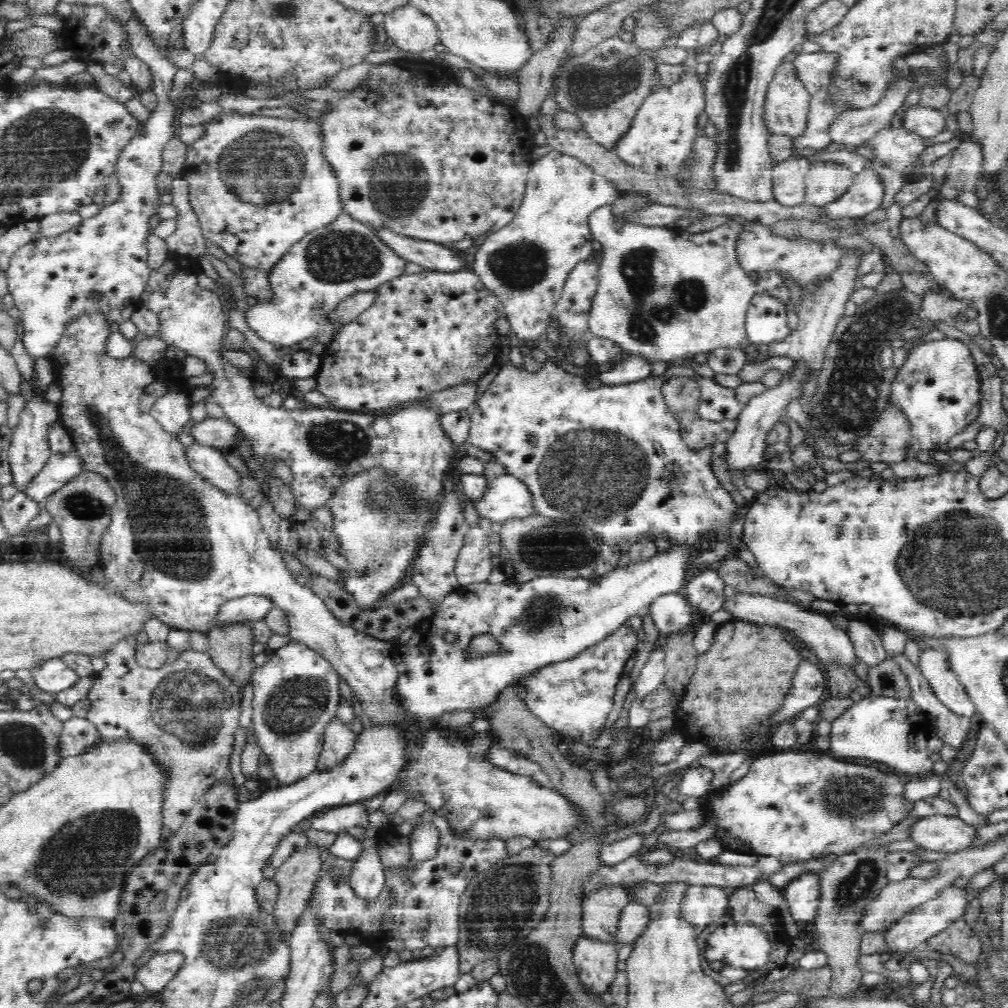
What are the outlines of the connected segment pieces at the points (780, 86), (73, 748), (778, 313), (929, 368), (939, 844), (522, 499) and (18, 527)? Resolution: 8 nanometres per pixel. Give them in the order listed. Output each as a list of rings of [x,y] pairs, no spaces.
[[[784,62],[778,67],[767,92],[765,104],[766,127],[772,134],[788,135],[793,140],[798,140],[806,134],[807,117],[811,103],[811,94],[798,80],[793,63]]]
[[[71,717],[62,723],[62,728],[57,747],[61,758],[78,756],[102,740],[94,725],[86,722],[86,718]]]
[[[756,292],[745,316],[745,329],[750,342],[756,346],[788,336],[785,302],[767,292]]]
[[[957,339],[912,343],[890,386],[888,412],[898,412],[907,424],[902,460],[924,459],[933,451],[948,452],[948,444],[980,414],[981,380],[970,349]]]
[[[934,815],[921,818],[910,830],[914,842],[934,852],[956,854],[982,842],[980,832],[957,816]]]
[[[513,474],[491,478],[487,493],[475,502],[477,512],[491,522],[525,519],[536,513],[533,493],[524,480]]]
[[[18,491],[12,498],[1,504],[1,519],[10,536],[17,536],[30,520],[38,516],[43,502],[34,500],[28,492]]]

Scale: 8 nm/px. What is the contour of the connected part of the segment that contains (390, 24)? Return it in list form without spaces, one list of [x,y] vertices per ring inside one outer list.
[[[410,5],[383,15],[383,24],[389,43],[407,52],[430,50],[440,42],[436,23]]]

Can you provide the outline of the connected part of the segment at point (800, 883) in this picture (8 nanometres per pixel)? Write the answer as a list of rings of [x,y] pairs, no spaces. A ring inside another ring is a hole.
[[[803,872],[782,892],[795,921],[814,922],[822,898],[822,879],[818,874]]]

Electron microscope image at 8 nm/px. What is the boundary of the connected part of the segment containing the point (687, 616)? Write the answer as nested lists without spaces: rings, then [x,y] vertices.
[[[677,593],[658,596],[650,605],[650,613],[662,635],[679,633],[692,622],[693,609]]]

